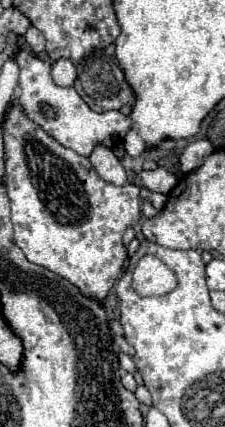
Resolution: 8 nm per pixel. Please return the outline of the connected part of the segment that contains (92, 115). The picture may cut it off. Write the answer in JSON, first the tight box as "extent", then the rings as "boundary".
{"extent":[18,50,132,156],"boundary":[[[18,50],[18,60],[20,68],[20,104],[30,120],[34,120],[40,128],[44,128],[52,138],[56,138],[64,148],[76,150],[80,156],[90,156],[94,144],[104,144],[108,148],[114,148],[118,142],[124,140],[126,132],[132,126],[132,120],[126,118],[124,114],[110,110],[110,112],[94,112],[86,106],[86,102],[78,96],[74,88],[60,88],[52,82],[50,76],[50,62],[42,60],[28,50]]]}

